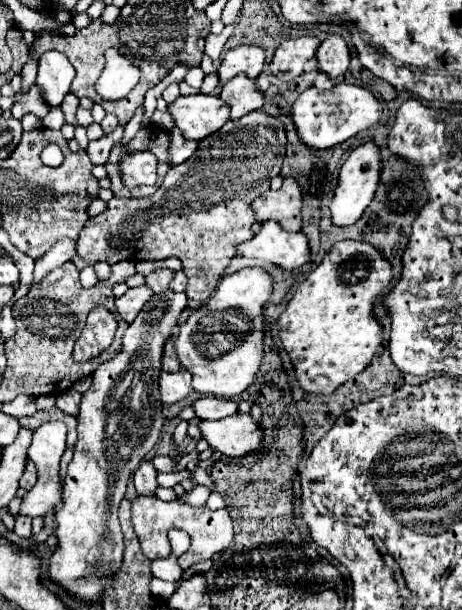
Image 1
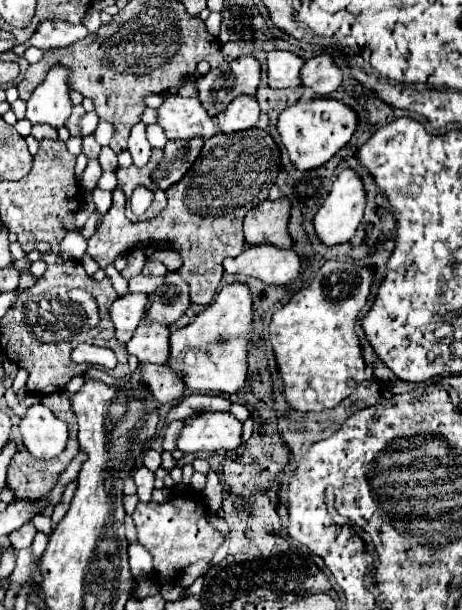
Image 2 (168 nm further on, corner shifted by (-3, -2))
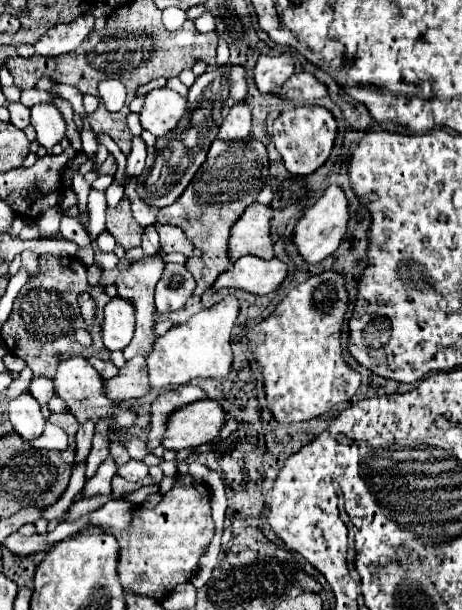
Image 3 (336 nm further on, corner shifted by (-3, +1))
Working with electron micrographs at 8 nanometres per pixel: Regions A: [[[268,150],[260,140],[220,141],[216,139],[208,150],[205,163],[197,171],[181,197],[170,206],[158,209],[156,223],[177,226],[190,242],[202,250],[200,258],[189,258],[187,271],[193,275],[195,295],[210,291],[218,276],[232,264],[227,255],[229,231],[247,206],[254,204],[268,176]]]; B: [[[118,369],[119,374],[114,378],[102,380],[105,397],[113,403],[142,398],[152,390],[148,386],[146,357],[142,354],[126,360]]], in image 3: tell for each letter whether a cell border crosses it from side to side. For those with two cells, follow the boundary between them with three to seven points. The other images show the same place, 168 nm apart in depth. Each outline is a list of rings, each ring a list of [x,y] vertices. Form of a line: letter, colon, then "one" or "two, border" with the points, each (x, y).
A: one
B: one

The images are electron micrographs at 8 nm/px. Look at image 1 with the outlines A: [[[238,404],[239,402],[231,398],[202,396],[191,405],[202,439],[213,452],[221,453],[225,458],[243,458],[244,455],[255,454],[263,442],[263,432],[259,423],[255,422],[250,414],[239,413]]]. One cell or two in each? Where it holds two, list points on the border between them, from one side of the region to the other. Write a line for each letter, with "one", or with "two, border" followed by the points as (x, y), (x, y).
A: two, border (237, 412), (218, 419), (198, 420)

